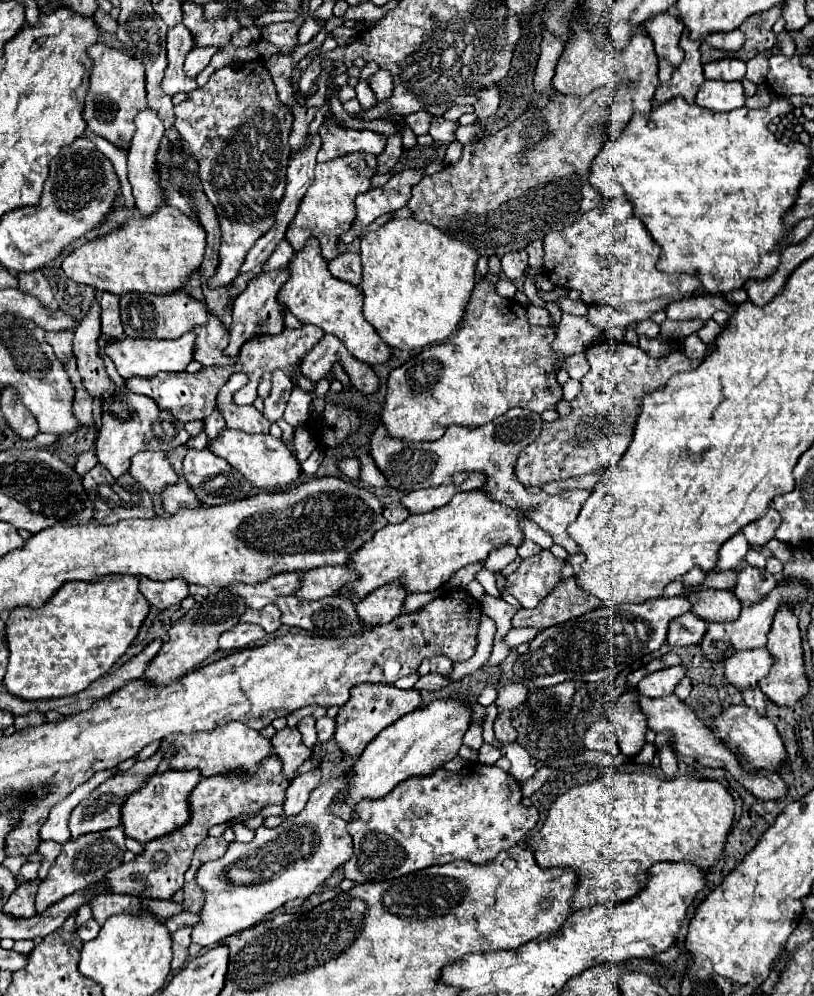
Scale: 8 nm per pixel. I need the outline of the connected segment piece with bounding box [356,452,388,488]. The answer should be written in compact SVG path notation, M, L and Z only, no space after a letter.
M356 452L360 464L362 464L362 470L360 470L360 480L370 484L370 486L376 486L376 488L388 488L388 480L384 478L384 474L376 468L374 460L368 456L368 454L362 454L362 452Z

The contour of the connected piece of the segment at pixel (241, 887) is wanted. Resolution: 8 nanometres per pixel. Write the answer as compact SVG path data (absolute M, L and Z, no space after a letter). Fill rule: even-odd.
M342 776L320 784L310 794L306 808L298 816L284 820L276 828L258 828L254 834L254 840L248 844L236 842L236 840L230 842L226 854L220 860L206 862L196 870L196 884L202 888L204 906L198 912L200 922L192 926L192 942L194 944L210 948L240 930L252 928L266 914L280 908L284 902L294 900L294 898L308 898L326 878L332 876L332 872L338 866L344 866L348 862L348 858L352 856L352 836L348 834L348 824L342 818L332 816L328 812L328 806L332 804L332 800L336 796L340 796L344 786L346 786L346 780Z

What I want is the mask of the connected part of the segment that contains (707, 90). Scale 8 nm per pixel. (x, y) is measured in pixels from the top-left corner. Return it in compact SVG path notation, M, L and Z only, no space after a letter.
M706 80L696 96L696 104L708 108L712 112L728 112L734 108L744 106L744 90L742 82L720 82L720 80Z

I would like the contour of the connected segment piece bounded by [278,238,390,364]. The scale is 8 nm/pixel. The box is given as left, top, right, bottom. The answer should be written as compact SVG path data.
M308 238L304 248L294 252L286 268L290 272L290 278L278 294L280 304L286 306L286 310L290 310L304 324L314 324L326 334L334 334L348 348L348 352L362 362L382 364L388 360L390 348L376 334L374 326L368 324L362 316L362 292L330 274L328 262L322 258L316 238Z

